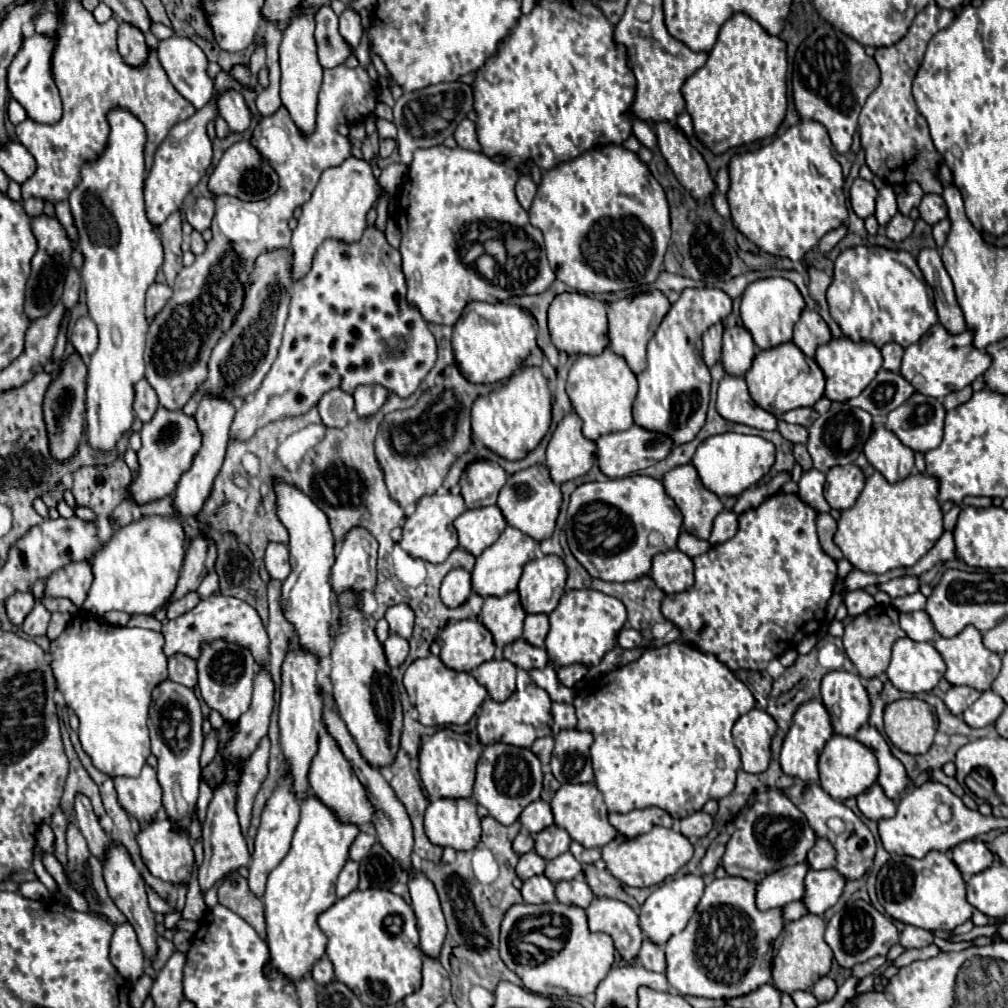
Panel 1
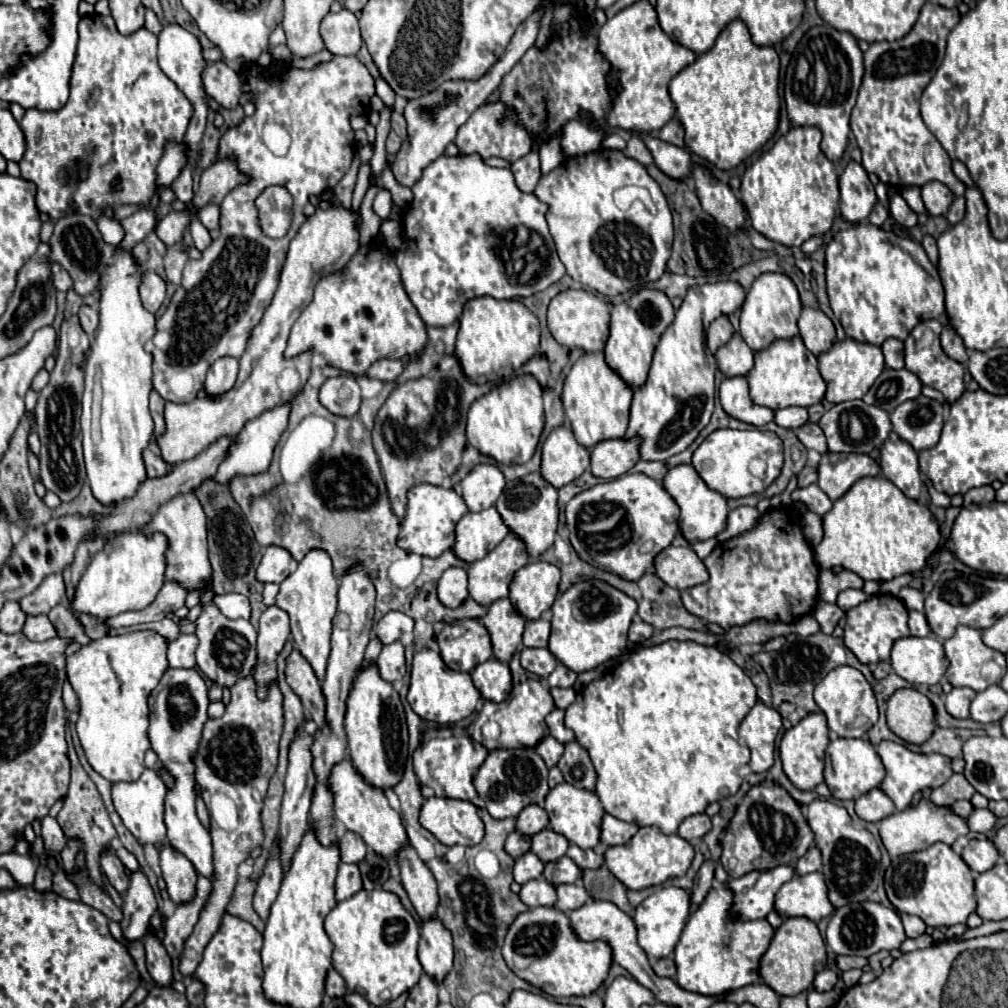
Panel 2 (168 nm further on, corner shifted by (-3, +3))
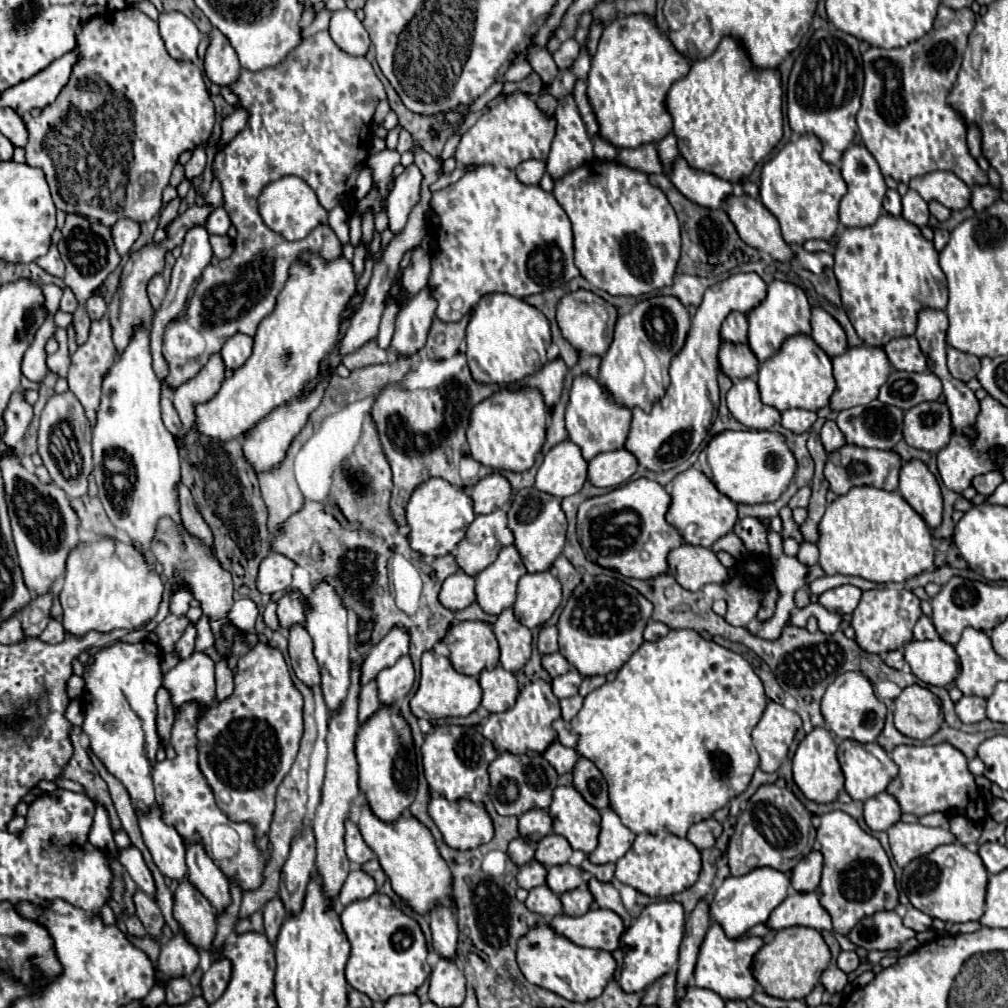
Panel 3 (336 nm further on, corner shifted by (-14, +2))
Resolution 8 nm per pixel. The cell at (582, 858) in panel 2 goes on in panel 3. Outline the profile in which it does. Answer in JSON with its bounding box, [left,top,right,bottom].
[582,861,614,883]

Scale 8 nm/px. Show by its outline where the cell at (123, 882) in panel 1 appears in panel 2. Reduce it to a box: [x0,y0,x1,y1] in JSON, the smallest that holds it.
[145,928,171,986]

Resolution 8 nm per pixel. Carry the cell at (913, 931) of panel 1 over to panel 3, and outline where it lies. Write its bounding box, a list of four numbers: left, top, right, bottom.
[904,907,932,933]

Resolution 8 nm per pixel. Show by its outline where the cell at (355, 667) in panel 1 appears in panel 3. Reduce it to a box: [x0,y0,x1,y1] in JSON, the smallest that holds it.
[356,707,418,823]

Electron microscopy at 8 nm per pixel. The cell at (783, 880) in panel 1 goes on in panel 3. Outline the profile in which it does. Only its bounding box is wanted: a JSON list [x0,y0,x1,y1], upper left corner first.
[710,869,790,939]

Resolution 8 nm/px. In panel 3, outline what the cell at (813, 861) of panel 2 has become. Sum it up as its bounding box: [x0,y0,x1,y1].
[790,851,822,893]

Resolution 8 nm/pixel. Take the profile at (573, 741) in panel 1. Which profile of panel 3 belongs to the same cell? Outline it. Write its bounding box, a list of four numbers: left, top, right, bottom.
[572,757,610,811]

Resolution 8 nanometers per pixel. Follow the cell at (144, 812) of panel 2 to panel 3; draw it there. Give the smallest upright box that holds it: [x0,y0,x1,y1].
[138,805,188,879]

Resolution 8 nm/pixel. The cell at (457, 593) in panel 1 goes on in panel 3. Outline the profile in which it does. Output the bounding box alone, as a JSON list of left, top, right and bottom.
[438,571,476,611]

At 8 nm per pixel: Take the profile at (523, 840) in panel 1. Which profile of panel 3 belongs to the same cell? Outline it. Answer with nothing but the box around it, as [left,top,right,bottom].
[506,837,536,867]

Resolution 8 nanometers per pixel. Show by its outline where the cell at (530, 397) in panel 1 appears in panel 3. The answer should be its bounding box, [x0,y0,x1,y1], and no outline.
[466,389,548,471]

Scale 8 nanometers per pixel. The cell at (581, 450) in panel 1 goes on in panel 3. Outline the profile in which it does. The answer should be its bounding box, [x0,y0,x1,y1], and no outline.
[534,441,588,499]

